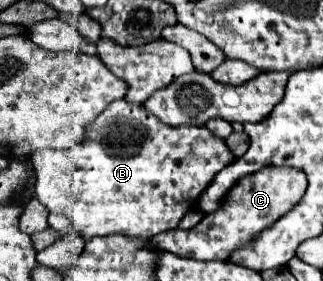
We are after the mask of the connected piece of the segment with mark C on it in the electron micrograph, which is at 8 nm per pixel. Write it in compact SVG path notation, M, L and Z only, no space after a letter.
M262 168L256 174L250 174L238 182L238 186L226 196L224 204L214 212L202 218L202 222L192 230L168 230L156 236L156 246L160 250L178 254L182 258L194 260L228 260L228 256L248 244L262 228L274 224L284 216L296 202L300 202L306 190L306 174L296 168Z

